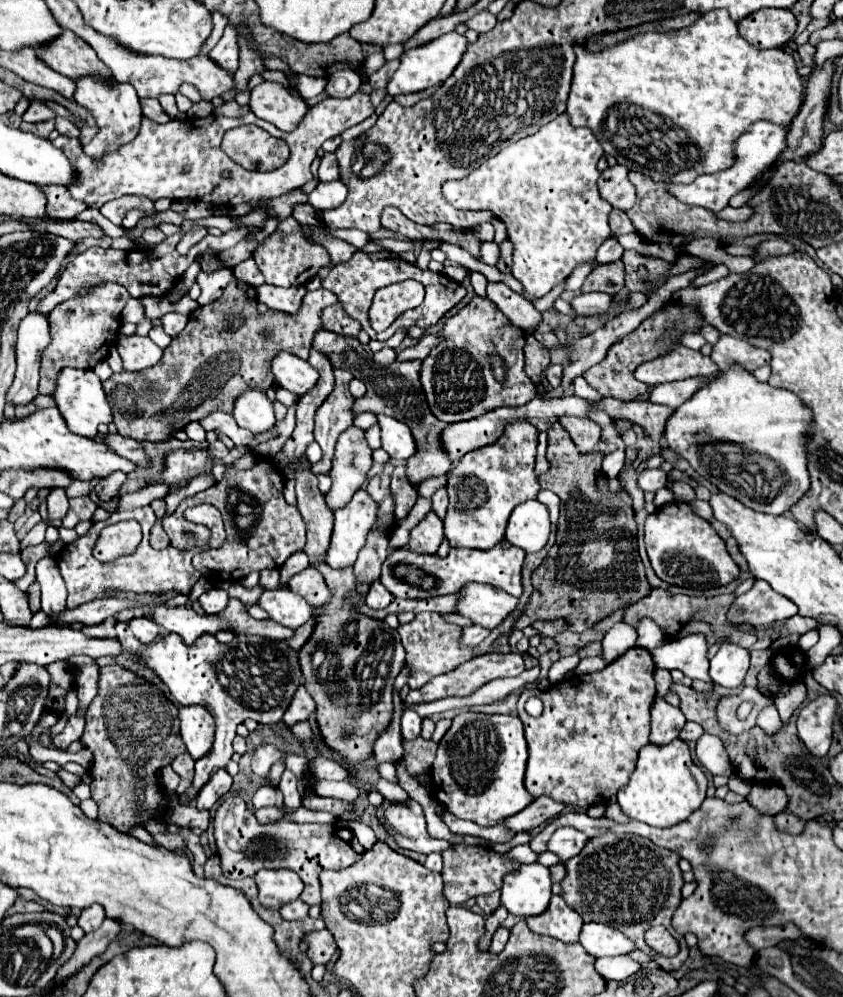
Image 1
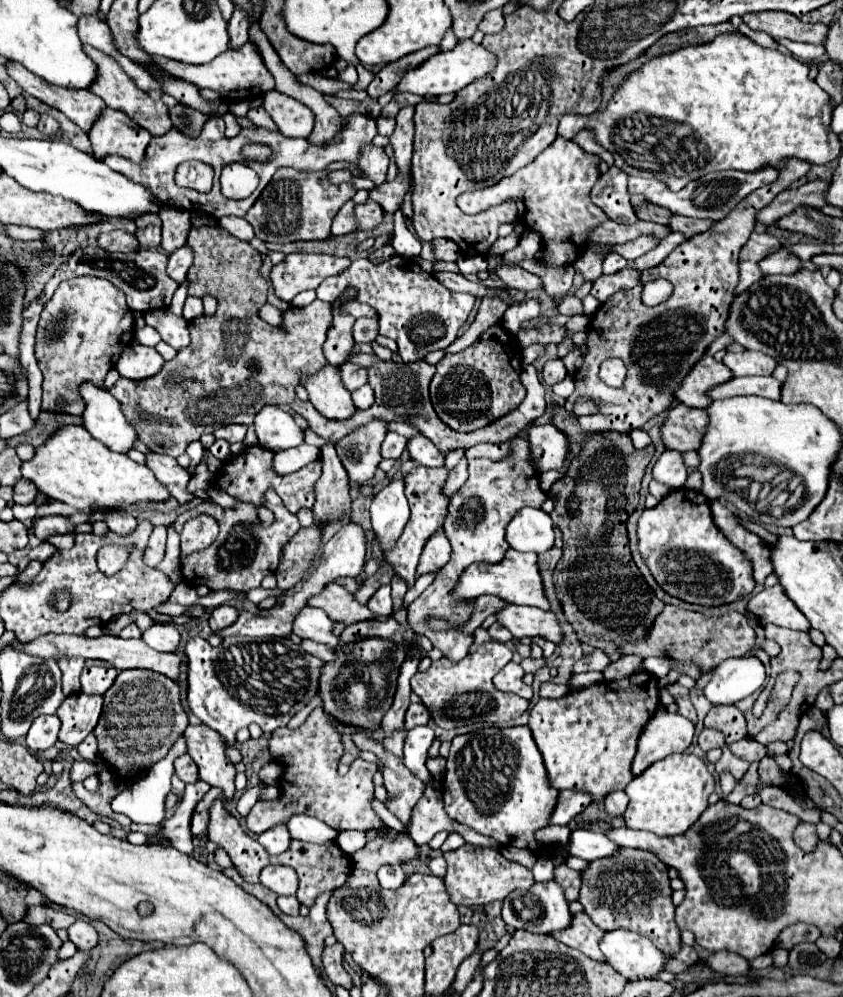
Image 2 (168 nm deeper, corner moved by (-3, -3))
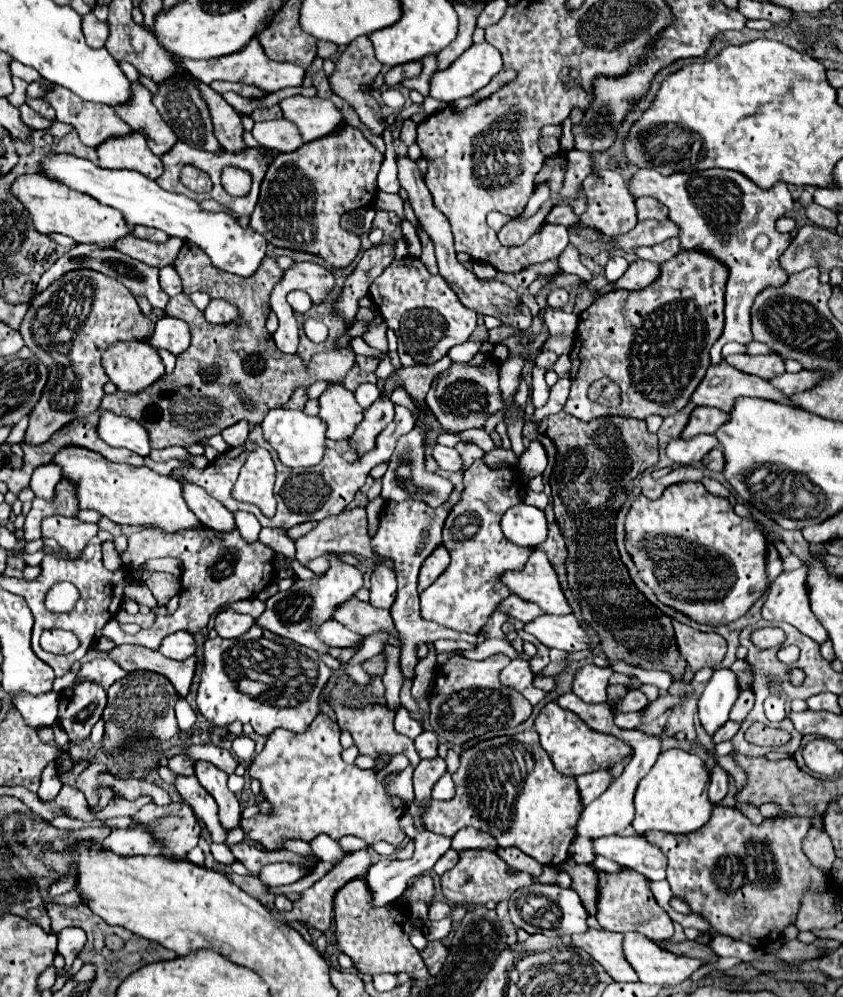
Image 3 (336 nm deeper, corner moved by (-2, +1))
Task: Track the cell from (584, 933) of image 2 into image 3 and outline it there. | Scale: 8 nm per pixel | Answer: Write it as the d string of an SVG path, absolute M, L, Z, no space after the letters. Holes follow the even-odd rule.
M589 929L587 933L571 937L573 945L587 951L607 973L613 981L639 981L633 967L627 963L623 953L623 935L621 933L607 933Z

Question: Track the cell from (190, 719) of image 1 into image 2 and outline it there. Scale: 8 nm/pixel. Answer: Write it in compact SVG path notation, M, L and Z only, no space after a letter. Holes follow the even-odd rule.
M204 723L188 725L184 731L188 753L200 769L200 779L212 787L220 787L226 799L234 797L234 765L226 757L226 743Z

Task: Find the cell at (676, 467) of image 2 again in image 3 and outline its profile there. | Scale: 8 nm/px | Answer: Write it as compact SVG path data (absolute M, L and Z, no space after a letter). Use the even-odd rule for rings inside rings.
M695 435L691 439L677 437L667 445L667 457L677 465L695 465L717 445L719 441L715 435Z

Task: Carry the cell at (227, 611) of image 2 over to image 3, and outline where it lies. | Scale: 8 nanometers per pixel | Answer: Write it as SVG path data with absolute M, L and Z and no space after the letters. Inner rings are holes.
M223 611L215 615L215 629L223 639L237 639L253 627L255 619L251 615L241 615L235 611Z

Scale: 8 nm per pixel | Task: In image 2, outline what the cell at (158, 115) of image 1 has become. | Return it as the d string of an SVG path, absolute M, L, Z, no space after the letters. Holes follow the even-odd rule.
M84 45L84 53L94 61L96 65L96 77L92 81L92 85L88 87L92 93L96 93L98 97L102 97L102 101L112 107L112 109L120 109L124 113L128 113L140 127L148 129L152 135L160 135L166 133L172 127L170 121L170 113L168 107L162 101L152 101L148 97L148 93L140 91L134 81L120 69L120 65L116 65L116 61L112 61L112 57L106 57L104 53L100 53L98 49L92 49L90 45Z

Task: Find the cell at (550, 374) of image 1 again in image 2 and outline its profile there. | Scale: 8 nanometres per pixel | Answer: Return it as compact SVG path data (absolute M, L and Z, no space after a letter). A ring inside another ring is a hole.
M560 359L548 361L548 363L544 365L542 377L544 377L544 383L548 383L548 385L560 383L560 381L566 377L566 367L564 367L564 363L562 363Z

